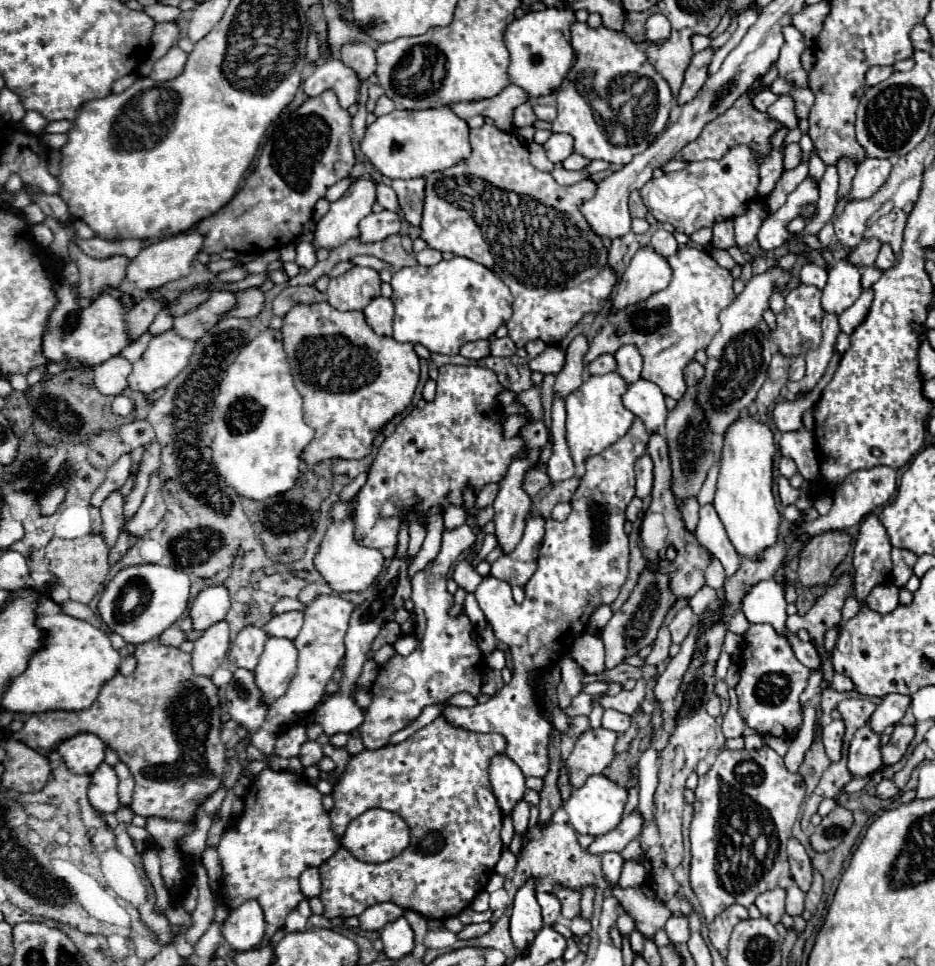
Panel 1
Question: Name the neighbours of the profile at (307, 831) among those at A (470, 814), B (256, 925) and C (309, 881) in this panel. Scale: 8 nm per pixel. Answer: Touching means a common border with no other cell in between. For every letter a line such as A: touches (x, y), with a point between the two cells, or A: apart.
A: touches (331, 825)
B: touches (260, 905)
C: touches (299, 878)

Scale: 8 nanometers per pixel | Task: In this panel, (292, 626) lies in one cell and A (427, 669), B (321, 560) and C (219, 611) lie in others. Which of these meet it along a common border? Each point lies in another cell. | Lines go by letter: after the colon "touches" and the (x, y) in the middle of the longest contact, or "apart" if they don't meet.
A: apart
B: apart
C: apart

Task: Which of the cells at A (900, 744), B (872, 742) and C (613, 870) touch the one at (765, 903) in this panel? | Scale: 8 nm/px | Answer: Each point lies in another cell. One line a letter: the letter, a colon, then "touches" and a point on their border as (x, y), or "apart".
A: apart
B: apart
C: apart

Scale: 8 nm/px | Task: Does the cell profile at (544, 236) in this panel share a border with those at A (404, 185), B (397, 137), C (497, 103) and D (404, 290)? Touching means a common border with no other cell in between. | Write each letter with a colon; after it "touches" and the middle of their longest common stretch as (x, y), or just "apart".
A: touches (423, 202)
B: touches (459, 161)
C: touches (502, 130)
D: touches (496, 275)

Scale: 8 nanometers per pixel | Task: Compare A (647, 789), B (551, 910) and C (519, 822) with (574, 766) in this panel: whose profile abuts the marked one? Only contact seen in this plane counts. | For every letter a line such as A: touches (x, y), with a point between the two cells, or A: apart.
A: apart
B: apart
C: apart

